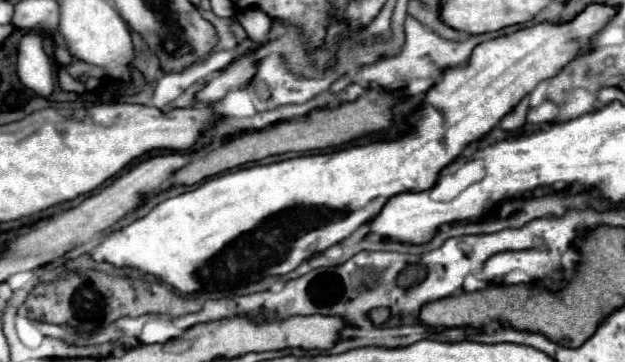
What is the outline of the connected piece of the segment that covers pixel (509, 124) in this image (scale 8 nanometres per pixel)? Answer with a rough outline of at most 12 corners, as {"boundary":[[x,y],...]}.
{"boundary":[[525,96],[501,122],[503,130],[525,124],[529,98]]}

